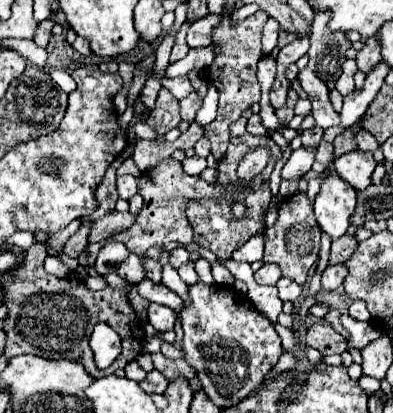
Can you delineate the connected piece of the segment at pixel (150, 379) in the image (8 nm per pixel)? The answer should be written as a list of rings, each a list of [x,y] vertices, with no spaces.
[[[155,369],[148,372],[148,376],[140,382],[140,386],[142,386],[142,389],[148,394],[163,394],[164,390],[168,387],[168,384],[168,379]]]

